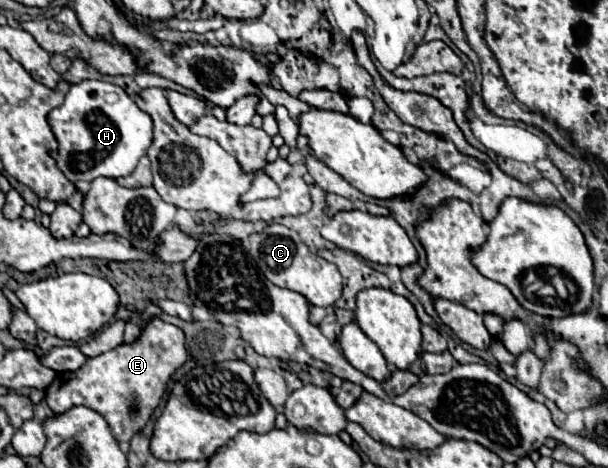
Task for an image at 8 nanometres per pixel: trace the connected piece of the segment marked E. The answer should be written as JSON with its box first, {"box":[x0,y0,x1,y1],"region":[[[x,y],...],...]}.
{"box":[46,319,186,443],"region":[[[154,319],[134,343],[122,343],[112,351],[88,359],[78,371],[58,373],[56,381],[46,389],[46,401],[54,413],[64,413],[76,405],[90,407],[98,411],[110,425],[118,443],[130,441],[144,423],[150,419],[152,411],[160,403],[170,375],[184,365],[186,341],[184,331],[162,319]]]}

